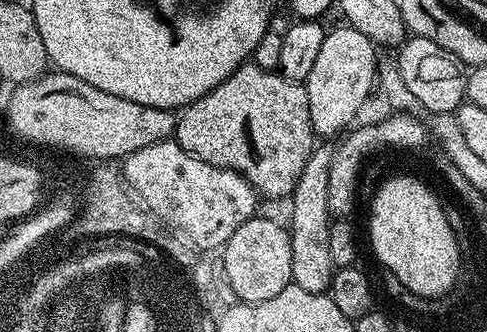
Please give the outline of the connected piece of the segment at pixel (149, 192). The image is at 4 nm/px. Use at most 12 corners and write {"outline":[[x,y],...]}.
{"outline":[[173,139],[128,154],[147,204],[221,250],[255,216],[241,175]]}

